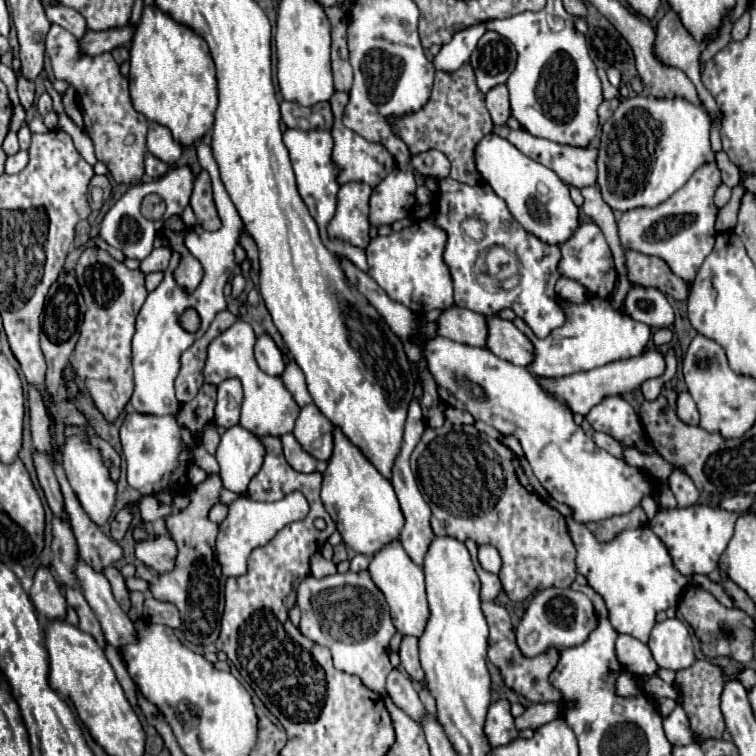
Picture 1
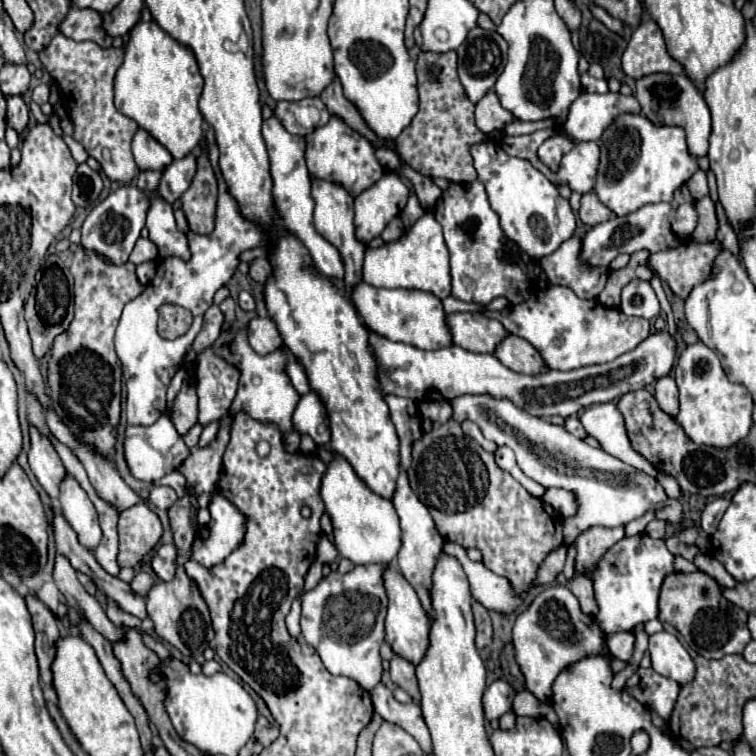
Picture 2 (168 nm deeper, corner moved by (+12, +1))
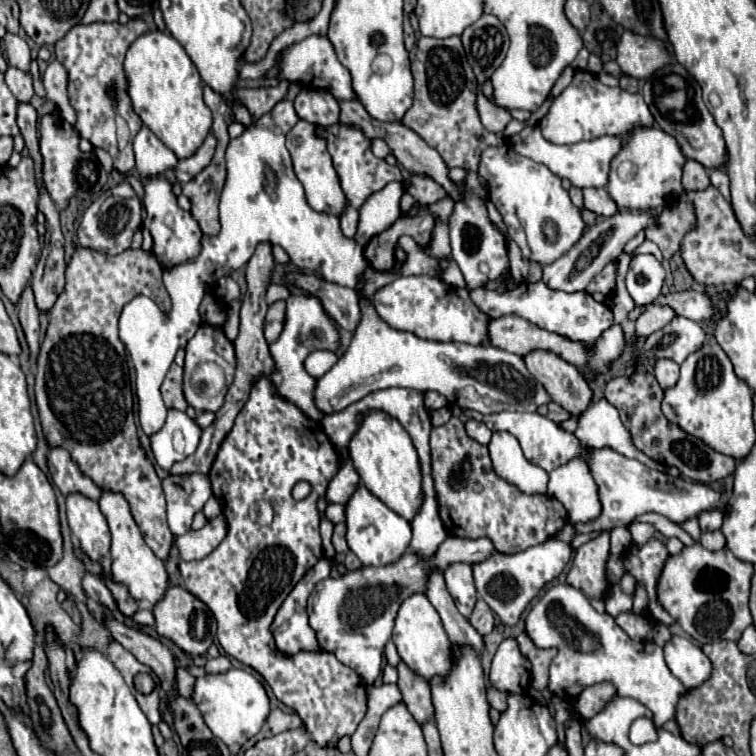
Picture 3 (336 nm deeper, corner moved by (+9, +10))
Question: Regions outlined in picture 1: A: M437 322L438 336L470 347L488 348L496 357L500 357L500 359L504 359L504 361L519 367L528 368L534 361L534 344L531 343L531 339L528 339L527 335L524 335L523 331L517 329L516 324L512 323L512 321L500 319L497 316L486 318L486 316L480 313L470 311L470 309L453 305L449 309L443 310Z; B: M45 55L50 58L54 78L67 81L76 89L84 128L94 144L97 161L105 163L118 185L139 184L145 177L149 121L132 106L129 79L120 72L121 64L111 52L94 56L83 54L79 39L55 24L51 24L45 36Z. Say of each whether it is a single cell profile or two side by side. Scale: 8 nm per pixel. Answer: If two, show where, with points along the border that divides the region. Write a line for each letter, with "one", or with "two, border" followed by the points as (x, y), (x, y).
A: two, border (487, 318), (487, 333), (487, 347)
B: one

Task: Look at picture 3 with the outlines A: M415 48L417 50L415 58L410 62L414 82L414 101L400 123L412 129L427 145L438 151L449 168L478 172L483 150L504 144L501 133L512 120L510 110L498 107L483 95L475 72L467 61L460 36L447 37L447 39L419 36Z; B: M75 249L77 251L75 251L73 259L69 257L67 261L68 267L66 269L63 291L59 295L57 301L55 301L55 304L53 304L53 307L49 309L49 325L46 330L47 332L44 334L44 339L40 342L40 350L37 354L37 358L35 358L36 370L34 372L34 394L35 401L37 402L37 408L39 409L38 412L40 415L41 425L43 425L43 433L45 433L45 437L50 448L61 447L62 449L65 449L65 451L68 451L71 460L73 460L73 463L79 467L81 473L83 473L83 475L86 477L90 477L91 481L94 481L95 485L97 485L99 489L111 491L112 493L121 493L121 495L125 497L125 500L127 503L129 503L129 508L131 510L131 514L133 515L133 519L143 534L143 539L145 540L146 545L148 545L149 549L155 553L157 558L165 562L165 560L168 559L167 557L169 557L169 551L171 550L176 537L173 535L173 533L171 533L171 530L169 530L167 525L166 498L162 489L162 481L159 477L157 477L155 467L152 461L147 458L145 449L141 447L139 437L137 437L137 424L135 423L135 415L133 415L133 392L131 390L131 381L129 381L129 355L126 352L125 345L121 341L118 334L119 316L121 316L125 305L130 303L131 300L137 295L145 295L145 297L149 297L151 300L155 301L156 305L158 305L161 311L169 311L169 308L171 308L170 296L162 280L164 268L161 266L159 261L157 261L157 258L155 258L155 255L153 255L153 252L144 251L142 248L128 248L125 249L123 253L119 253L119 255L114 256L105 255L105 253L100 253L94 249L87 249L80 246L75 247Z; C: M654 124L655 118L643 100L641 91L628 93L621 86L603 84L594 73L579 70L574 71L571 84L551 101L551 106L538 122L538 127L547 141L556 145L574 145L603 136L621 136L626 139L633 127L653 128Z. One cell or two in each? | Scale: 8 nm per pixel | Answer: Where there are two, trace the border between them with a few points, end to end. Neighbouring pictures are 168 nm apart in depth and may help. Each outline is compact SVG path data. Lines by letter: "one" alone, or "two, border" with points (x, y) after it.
A: two, border (479, 88), (477, 90), (476, 107), (480, 122), (489, 131), (500, 135)
B: one
C: one

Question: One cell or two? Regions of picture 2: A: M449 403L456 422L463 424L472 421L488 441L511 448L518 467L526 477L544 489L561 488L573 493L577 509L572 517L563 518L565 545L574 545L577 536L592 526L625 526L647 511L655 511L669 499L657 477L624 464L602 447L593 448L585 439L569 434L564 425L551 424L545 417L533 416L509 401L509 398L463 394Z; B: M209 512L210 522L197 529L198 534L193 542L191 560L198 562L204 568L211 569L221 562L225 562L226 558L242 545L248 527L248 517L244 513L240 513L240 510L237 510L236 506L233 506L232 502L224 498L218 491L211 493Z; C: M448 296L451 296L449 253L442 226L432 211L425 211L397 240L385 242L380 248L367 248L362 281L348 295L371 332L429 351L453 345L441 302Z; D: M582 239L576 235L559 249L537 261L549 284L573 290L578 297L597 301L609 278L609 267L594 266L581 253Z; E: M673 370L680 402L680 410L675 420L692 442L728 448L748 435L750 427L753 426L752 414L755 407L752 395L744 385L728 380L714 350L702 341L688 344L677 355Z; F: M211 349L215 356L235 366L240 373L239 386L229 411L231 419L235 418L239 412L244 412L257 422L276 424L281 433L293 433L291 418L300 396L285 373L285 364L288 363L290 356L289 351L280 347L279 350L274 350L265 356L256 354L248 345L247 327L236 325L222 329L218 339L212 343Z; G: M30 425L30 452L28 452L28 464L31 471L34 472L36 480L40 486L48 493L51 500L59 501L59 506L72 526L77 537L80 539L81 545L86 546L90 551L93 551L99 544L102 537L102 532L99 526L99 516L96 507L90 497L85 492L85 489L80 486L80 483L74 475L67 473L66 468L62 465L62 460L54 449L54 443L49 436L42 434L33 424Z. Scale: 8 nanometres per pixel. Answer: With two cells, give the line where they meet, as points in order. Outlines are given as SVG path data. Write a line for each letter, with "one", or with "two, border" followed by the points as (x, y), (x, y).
A: one
B: one
C: two, border (362, 281), (377, 287), (402, 287), (404, 289), (428, 291), (441, 300)
D: one
E: one
F: one
G: two, border (66, 472), (59, 482), (57, 499)

